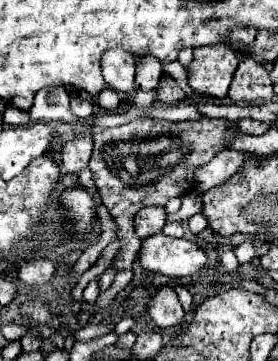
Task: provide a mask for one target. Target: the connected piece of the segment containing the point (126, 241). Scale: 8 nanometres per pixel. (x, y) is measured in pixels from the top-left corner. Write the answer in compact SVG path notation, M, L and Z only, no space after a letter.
M137 119L121 127L113 129L101 129L93 127L93 155L89 161L89 169L95 177L95 185L101 193L103 203L107 205L109 213L115 217L119 225L119 237L123 239L123 247L117 253L117 259L113 261L115 267L129 269L139 247L141 239L137 239L133 231L133 215L147 207L147 205L165 205L171 197L177 195L187 195L189 189L195 187L193 171L211 161L215 153L225 149L225 139L227 139L227 125L219 119L199 119L199 121L183 121L183 123L171 123L171 121L159 121L159 119Z

